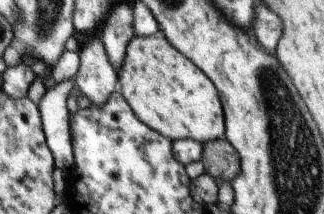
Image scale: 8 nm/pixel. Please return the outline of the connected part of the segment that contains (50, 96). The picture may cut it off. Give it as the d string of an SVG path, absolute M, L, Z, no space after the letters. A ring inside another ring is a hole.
M73 79L54 84L36 102L45 142L54 160L54 168L65 172L74 164L70 145L69 114L65 107L65 100L72 86Z

